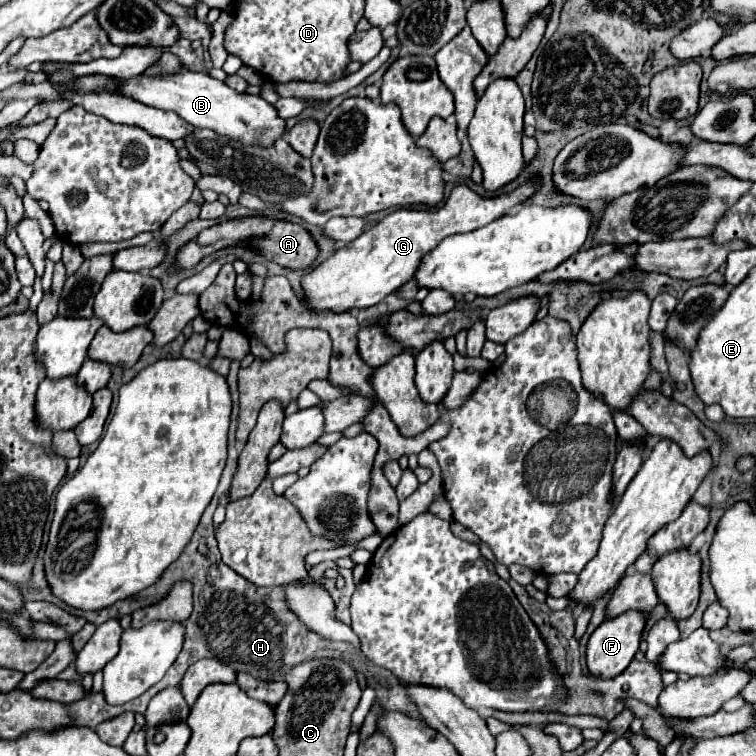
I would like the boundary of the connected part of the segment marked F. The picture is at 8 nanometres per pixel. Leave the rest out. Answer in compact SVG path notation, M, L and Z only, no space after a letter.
M623 613L621 617L603 621L593 631L593 635L589 637L589 643L587 643L589 673L599 677L599 679L611 679L611 677L623 673L627 669L627 665L631 663L633 655L639 649L639 639L641 639L643 625L645 625L645 617L637 617L637 613Z

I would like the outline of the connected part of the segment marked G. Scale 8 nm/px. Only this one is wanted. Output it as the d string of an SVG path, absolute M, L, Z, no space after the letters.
M535 175L511 193L481 197L465 183L455 183L443 205L431 209L397 209L365 233L363 227L367 225L367 217L333 217L325 223L323 231L339 243L351 243L337 249L335 255L303 277L303 297L309 301L309 307L317 311L349 311L353 307L363 309L377 305L403 283L413 279L413 273L417 273L421 267L423 257L433 251L449 233L463 233L467 229L487 225L495 217L501 217L525 203L539 187L541 177Z

